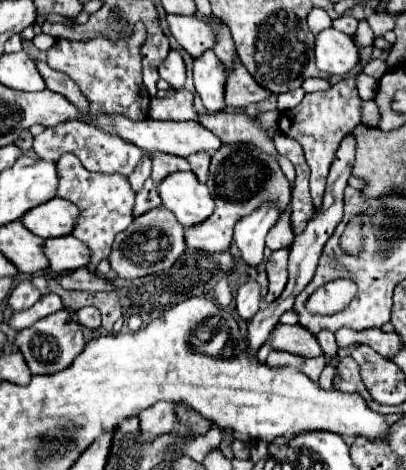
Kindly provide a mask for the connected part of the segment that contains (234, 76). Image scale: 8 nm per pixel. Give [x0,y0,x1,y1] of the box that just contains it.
[225,61,271,109]

